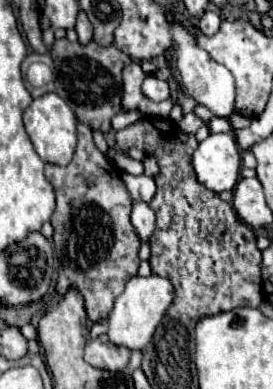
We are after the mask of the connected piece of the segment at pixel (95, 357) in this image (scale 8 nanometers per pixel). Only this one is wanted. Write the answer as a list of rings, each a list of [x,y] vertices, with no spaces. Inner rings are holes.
[[[105,334],[89,340],[85,346],[85,360],[91,366],[101,368],[101,370],[111,370],[111,372],[125,370],[129,356],[131,356],[129,348],[111,344]]]

